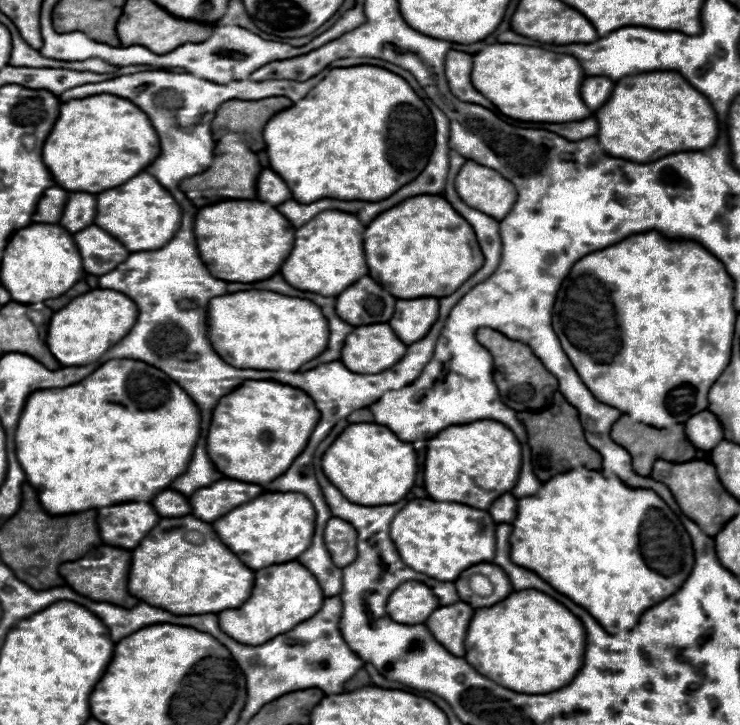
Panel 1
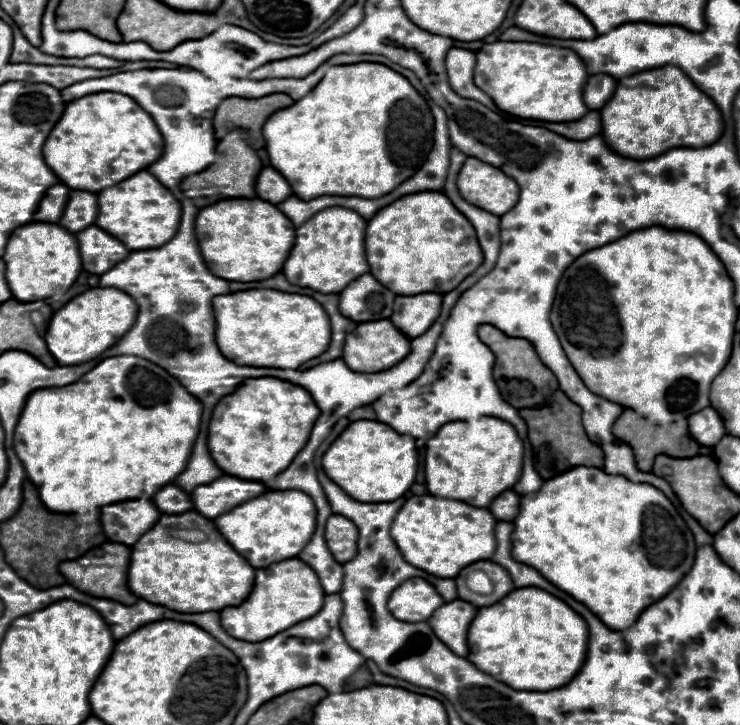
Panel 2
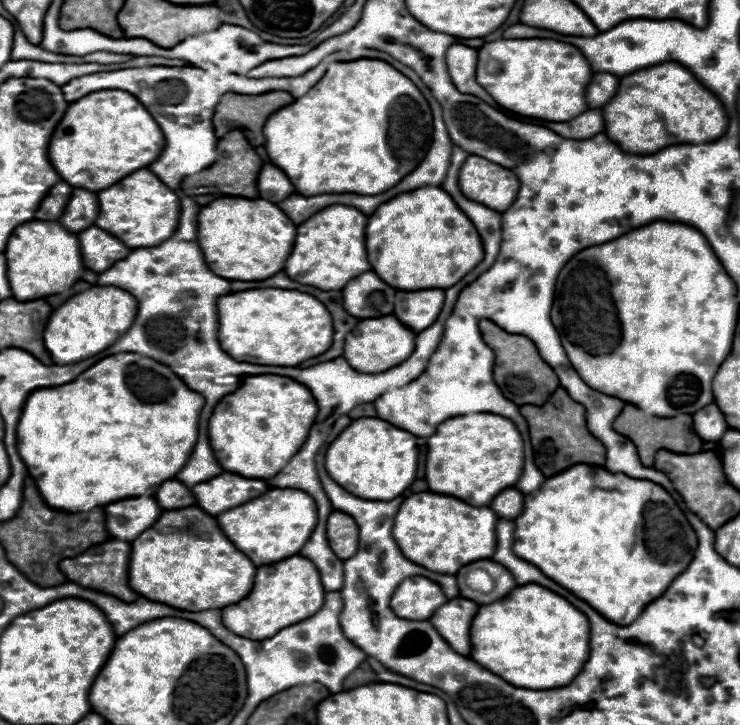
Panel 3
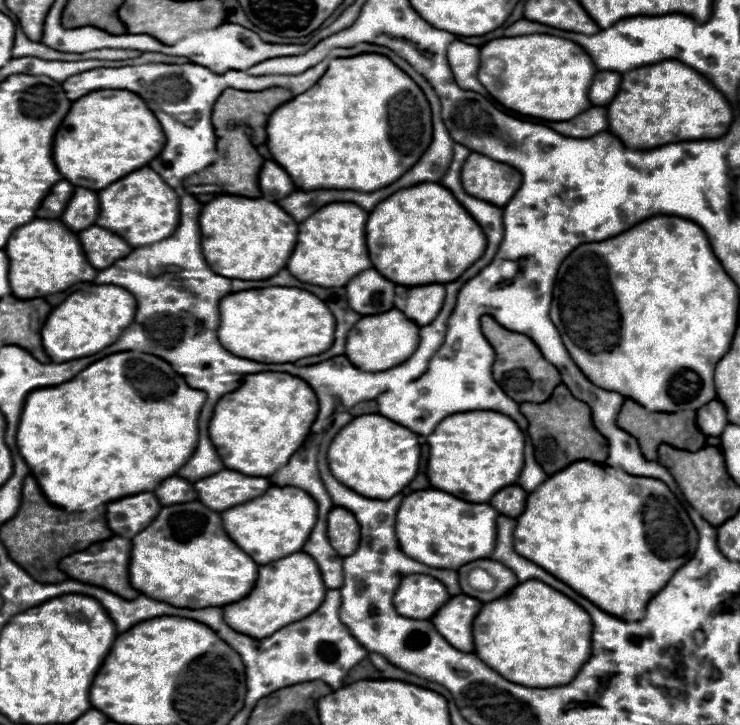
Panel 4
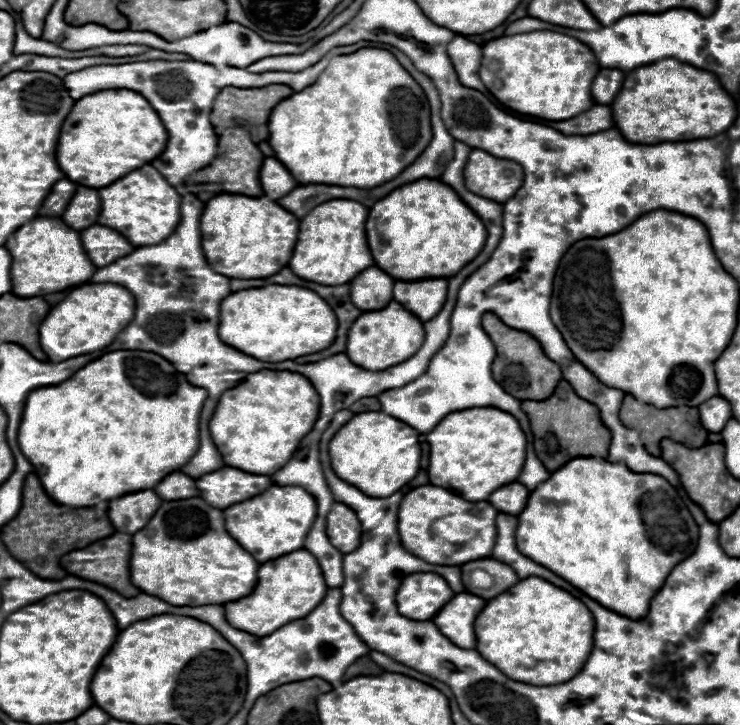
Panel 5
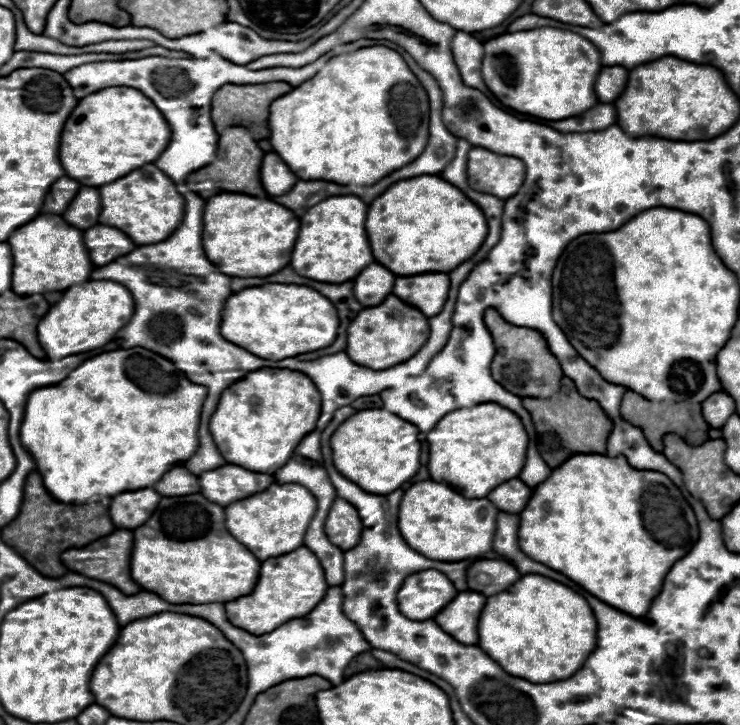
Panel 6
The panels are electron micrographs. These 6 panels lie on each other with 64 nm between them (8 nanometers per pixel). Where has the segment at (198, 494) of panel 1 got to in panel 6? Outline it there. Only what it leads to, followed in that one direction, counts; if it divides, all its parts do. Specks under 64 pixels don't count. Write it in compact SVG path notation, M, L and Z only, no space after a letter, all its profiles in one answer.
M226 464L200 474L200 492L220 506L248 498L274 484L274 476L250 472L236 464Z

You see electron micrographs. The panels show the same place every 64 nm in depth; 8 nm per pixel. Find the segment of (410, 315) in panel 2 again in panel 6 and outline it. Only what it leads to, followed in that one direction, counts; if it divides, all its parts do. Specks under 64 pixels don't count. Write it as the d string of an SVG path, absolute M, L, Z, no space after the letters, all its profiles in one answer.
M430 272L418 276L396 276L394 294L404 302L420 308L424 316L436 316L448 298L450 280L444 272Z

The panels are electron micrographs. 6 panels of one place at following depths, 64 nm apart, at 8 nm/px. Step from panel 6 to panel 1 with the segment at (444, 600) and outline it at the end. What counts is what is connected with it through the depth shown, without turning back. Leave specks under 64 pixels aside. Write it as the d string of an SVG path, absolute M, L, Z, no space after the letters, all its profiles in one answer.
M410 580L400 584L388 598L386 612L392 620L400 624L420 624L440 608L440 600L434 596L432 588L422 582Z

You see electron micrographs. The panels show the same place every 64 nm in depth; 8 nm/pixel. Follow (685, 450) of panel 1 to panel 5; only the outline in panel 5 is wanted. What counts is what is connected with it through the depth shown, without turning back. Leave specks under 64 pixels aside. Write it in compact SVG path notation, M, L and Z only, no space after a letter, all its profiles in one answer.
M626 394L622 408L620 408L620 420L622 420L624 426L638 430L638 434L642 436L642 440L646 444L646 450L654 456L660 456L660 440L662 438L672 438L676 442L686 440L686 444L690 448L698 448L698 446L704 446L708 442L708 430L700 424L698 408L688 408L688 406L656 408L656 406L650 406L650 410L648 410L648 404L638 402L632 394Z

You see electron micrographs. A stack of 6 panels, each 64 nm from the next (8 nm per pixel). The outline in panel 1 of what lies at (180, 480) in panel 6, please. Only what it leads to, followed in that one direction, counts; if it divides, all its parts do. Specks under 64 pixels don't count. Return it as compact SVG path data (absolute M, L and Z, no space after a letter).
M168 488L166 492L160 492L154 500L152 500L152 506L156 508L156 512L162 516L162 518L178 518L178 516L186 516L192 512L190 508L190 502L184 494Z

